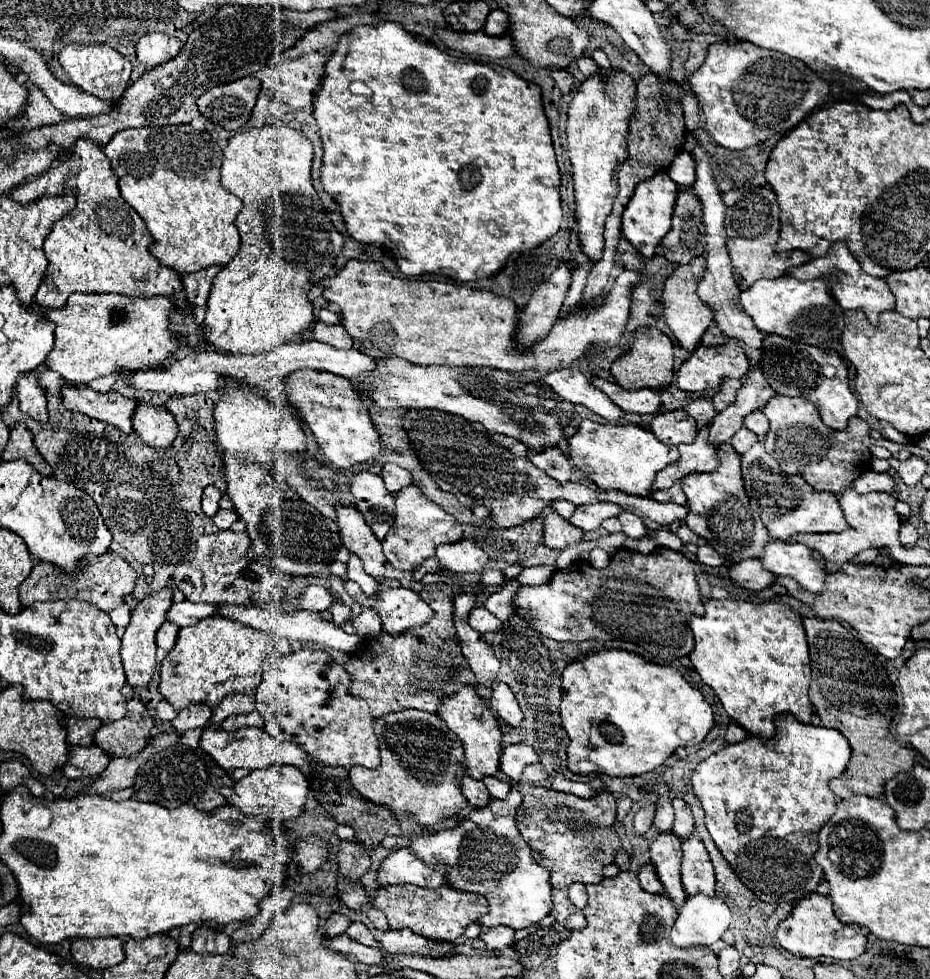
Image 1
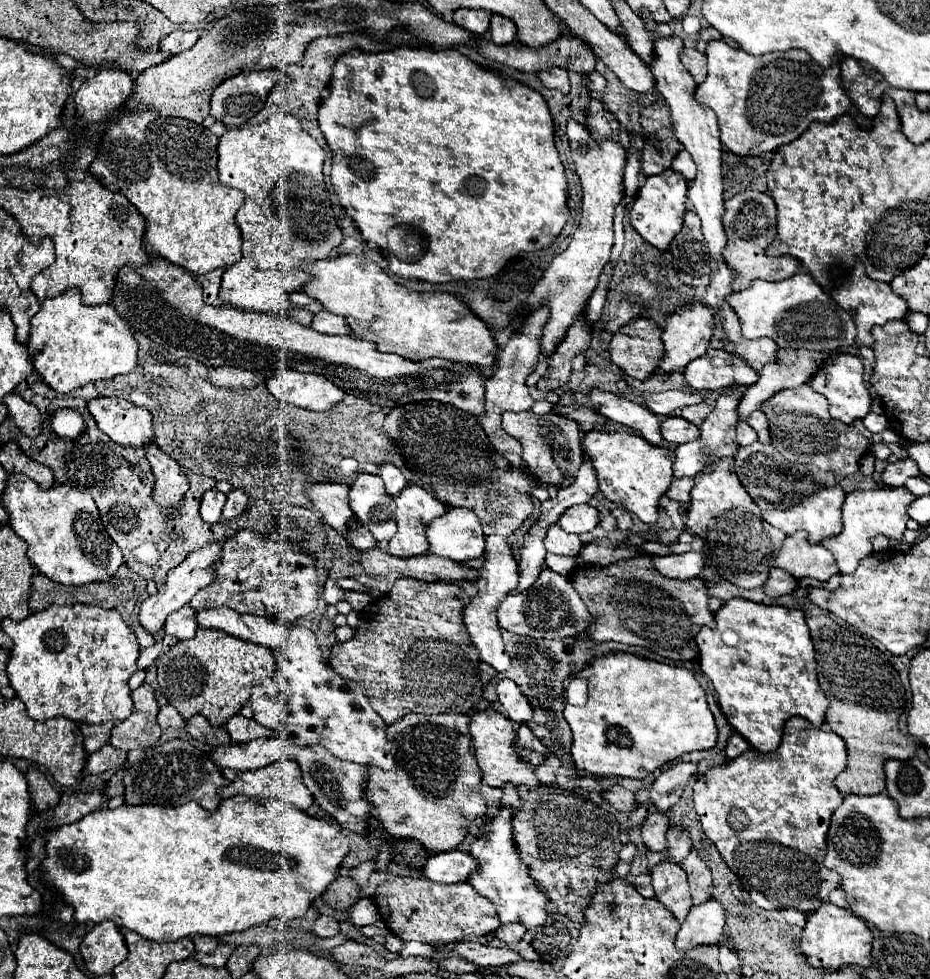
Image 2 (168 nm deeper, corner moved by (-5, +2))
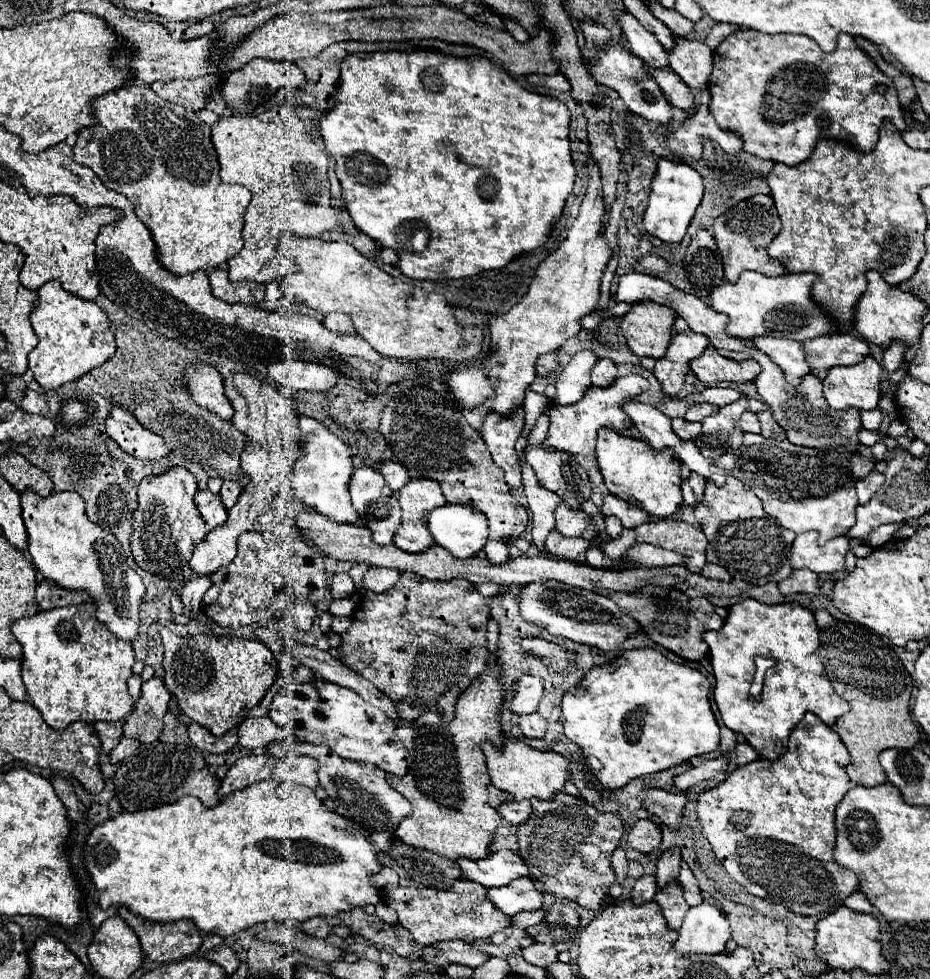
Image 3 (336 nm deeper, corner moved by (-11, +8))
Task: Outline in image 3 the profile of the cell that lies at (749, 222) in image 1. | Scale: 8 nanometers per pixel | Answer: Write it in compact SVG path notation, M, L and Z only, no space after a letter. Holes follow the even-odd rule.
M756 194L740 204L736 204L736 208L718 216L712 224L712 234L714 234L716 246L722 254L726 280L736 282L740 278L740 274L746 270L754 270L764 276L782 276L786 272L784 266L778 260L772 260L766 252L766 246L774 240L774 236L778 236L780 228L782 228L782 224L780 224L776 206L774 206L772 198L764 196L764 194Z

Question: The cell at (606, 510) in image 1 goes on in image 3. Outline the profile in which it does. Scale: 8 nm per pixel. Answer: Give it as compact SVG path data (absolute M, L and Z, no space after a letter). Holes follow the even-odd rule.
M560 504L554 510L554 518L556 518L556 532L560 532L562 536L580 536L590 524L590 516L584 510L576 512L564 504Z

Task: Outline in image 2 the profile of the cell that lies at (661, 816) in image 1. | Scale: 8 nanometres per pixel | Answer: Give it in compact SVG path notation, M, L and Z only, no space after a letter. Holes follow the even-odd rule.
M662 812L650 814L642 824L642 840L644 844L654 852L666 850L666 830L668 830L668 818Z

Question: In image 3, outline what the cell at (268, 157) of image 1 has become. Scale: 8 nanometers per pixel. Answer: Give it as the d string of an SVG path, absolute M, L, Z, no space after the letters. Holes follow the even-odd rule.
M274 106L260 116L228 116L218 120L210 130L212 144L218 152L222 182L242 184L252 192L252 202L246 210L246 222L242 230L244 248L228 260L230 280L254 280L260 284L280 280L288 274L286 258L276 252L276 244L282 232L294 232L298 236L320 236L320 232L336 228L336 214L330 206L328 154L312 140L302 120L290 106Z

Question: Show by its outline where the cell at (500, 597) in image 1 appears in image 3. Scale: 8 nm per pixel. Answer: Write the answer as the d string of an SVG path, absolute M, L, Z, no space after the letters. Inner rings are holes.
M630 374L624 376L624 380L616 380L614 384L606 386L606 388L596 388L590 386L586 390L586 394L582 396L582 400L578 400L576 404L568 404L568 406L556 406L554 402L544 410L544 414L550 418L550 428L548 428L548 436L544 440L544 444L548 442L556 442L558 450L564 450L576 458L582 458L582 466L586 468L592 486L598 486L602 482L602 474L598 470L598 460L596 460L596 434L602 427L610 428L615 432L621 433L625 428L628 430L632 426L630 416L622 410L622 406L626 402L636 400L642 390L648 390L650 384L646 378Z

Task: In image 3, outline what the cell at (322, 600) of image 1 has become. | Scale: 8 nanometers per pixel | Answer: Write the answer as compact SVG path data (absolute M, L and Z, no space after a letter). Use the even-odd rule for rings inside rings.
M334 574L332 584L330 584L332 598L350 598L354 592L356 592L356 588L348 574Z

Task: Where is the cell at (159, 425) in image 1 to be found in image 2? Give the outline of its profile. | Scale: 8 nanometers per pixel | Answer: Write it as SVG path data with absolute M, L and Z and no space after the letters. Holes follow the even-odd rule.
M150 442L150 446L146 448L146 458L156 476L154 500L162 508L168 508L170 510L168 514L172 514L172 510L178 506L178 502L188 490L186 476L178 466L178 462L174 462L174 458L168 458L166 452L158 448L156 442Z

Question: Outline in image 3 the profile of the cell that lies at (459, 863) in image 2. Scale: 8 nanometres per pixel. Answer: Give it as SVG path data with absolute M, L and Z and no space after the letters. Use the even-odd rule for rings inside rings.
M512 850L494 852L484 860L468 860L468 858L464 860L464 858L460 858L456 862L458 862L462 874L468 880L478 882L478 884L482 884L486 888L506 886L512 880L524 878L524 876L532 878L528 866L524 864L524 860Z

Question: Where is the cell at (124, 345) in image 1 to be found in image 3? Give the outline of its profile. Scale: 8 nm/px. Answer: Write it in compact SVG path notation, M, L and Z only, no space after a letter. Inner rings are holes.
M50 280L38 290L38 306L30 314L30 322L40 340L28 354L28 362L36 382L46 390L78 380L82 374L104 364L116 352L114 334L110 332L110 322L104 310L94 302L64 292L58 280Z

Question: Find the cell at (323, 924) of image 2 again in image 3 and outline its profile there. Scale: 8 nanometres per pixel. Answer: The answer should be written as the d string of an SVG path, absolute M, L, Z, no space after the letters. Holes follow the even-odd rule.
M312 918L312 920L306 920L300 924L300 930L308 936L314 936L314 938L328 938L328 934L332 932L332 928L326 924L324 918Z

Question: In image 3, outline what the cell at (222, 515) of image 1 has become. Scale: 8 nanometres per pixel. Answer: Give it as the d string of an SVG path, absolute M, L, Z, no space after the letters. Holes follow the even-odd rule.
M226 480L226 482L222 484L220 500L222 500L222 504L224 504L224 508L226 508L226 510L230 510L230 508L236 504L236 500L238 500L240 492L242 492L242 486L240 486L240 484L236 484L236 482L232 482L232 480Z

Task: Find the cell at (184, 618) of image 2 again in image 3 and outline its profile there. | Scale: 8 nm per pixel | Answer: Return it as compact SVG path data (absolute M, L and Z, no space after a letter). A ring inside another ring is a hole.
M192 576L182 592L180 592L180 598L182 598L182 604L190 610L200 610L202 608L202 596L204 592L212 586L212 578L210 576Z

